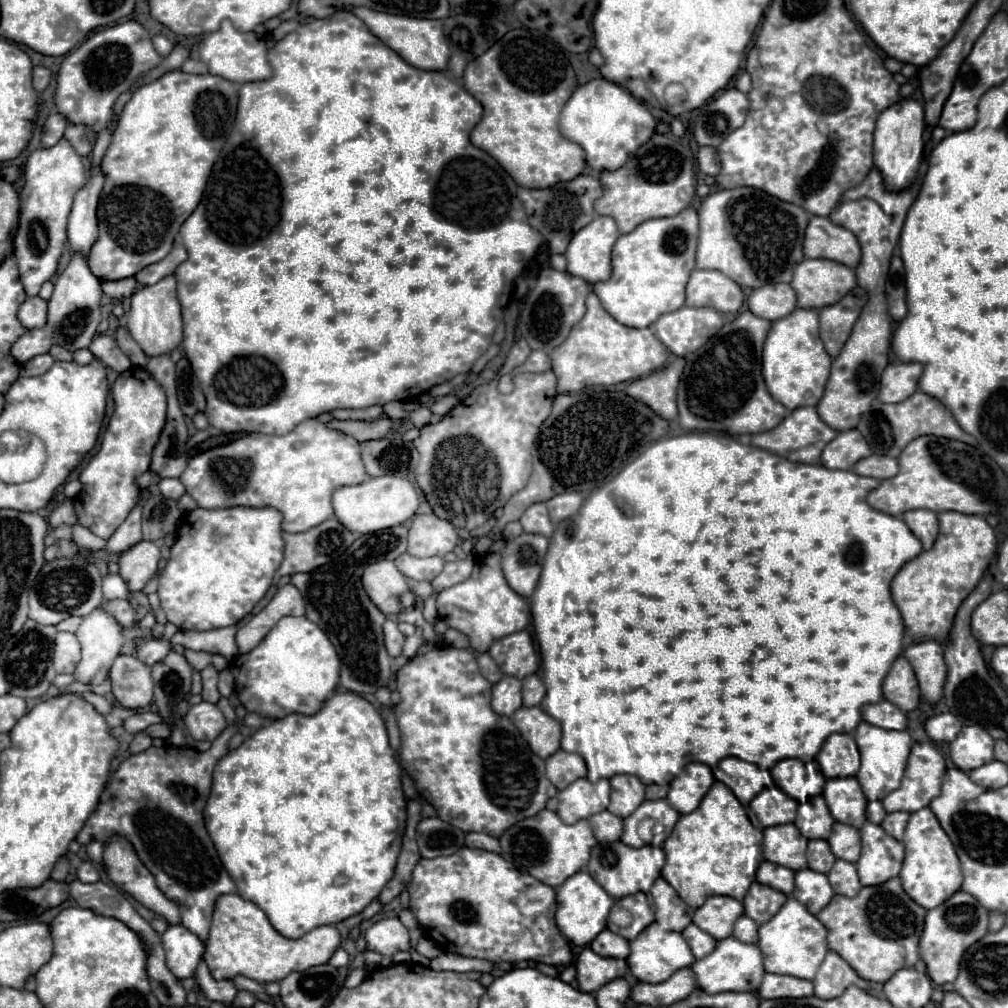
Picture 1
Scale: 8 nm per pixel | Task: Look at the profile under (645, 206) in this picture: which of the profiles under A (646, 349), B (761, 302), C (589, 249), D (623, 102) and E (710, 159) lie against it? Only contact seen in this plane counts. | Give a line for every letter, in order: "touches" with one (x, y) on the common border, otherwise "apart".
A: apart
B: apart
C: touches (611, 218)
D: touches (628, 158)
E: touches (695, 161)

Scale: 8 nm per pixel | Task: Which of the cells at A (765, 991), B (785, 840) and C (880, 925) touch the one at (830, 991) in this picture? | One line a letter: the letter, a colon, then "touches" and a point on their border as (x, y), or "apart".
A: touches (812, 986)
B: apart
C: touches (851, 966)

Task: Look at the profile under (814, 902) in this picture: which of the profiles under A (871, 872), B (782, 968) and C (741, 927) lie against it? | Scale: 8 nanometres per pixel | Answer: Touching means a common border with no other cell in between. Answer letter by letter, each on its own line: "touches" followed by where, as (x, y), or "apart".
A: apart
B: touches (803, 905)
C: apart

